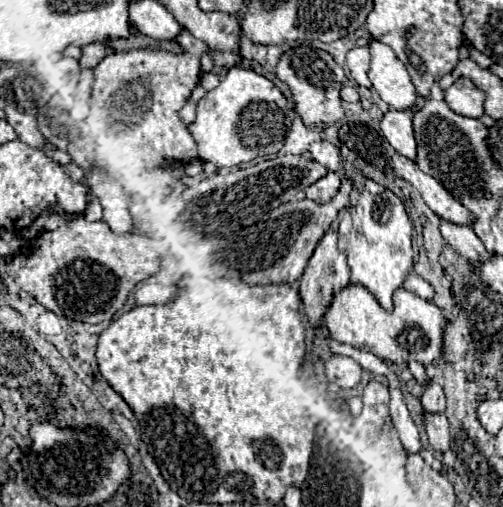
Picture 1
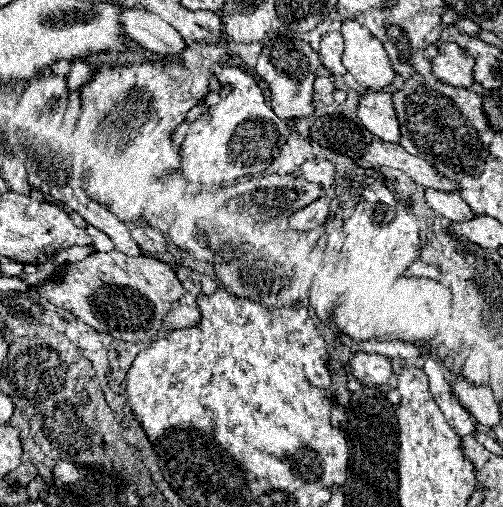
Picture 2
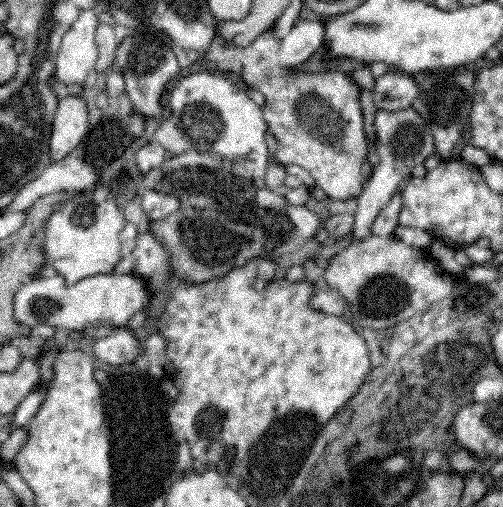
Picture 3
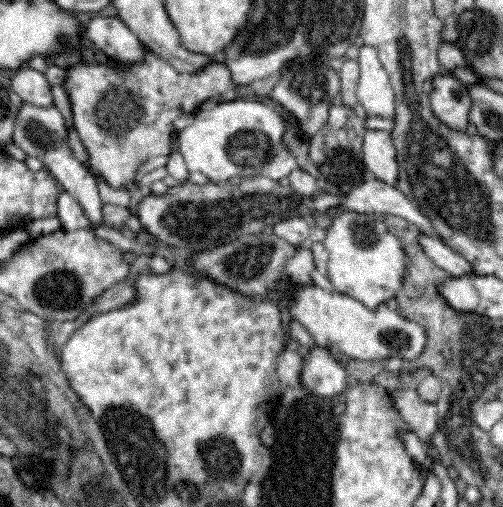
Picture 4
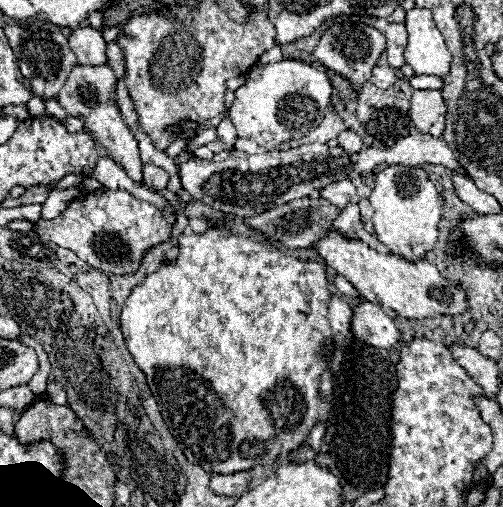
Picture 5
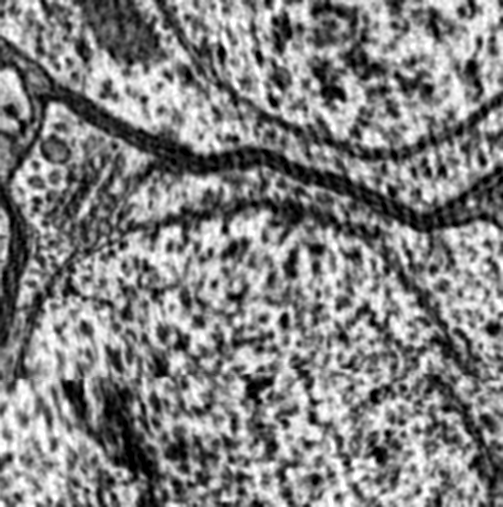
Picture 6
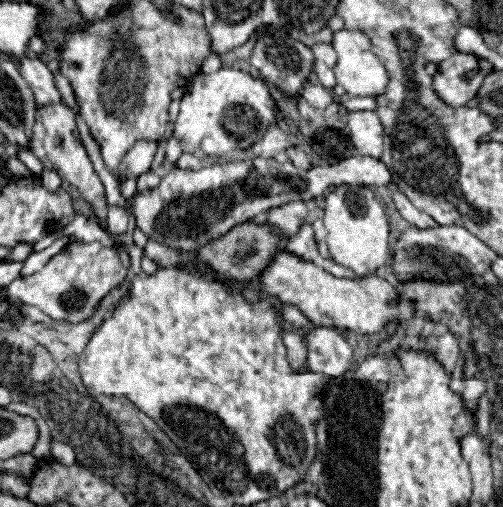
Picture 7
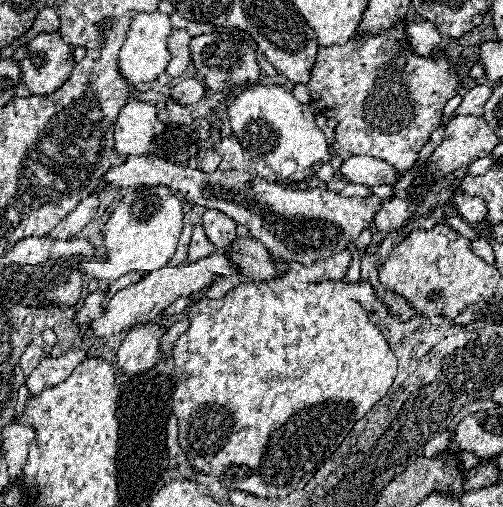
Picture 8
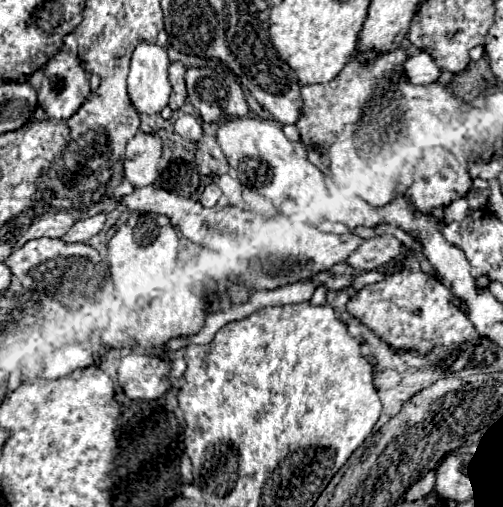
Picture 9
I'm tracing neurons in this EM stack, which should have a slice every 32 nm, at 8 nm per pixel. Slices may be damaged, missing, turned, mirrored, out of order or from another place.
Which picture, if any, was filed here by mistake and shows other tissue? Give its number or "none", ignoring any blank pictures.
6

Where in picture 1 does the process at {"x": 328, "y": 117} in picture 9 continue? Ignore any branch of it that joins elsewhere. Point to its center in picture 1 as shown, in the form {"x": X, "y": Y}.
{"x": 138, "y": 96}

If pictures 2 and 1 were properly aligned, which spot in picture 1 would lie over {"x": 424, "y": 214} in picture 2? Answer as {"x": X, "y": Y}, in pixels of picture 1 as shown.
{"x": 437, "y": 244}

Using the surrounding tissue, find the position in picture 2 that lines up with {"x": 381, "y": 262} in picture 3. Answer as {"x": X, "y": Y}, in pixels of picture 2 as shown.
{"x": 117, "y": 274}

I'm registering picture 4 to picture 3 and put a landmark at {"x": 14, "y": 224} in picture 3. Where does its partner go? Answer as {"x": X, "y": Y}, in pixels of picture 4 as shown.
{"x": 436, "y": 254}

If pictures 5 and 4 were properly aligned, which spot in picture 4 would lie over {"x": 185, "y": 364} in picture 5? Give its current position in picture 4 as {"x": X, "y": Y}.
{"x": 130, "y": 401}

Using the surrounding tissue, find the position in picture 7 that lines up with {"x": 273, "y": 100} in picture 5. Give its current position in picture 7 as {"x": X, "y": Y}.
{"x": 214, "y": 109}

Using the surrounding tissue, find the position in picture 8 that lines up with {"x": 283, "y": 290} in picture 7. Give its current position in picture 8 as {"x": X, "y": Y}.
{"x": 187, "y": 285}

